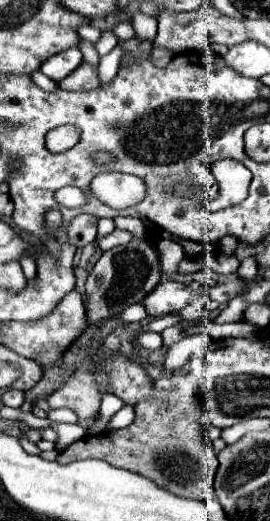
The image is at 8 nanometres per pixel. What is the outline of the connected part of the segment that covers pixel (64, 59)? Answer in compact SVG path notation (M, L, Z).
M67 49L67 51L61 51L57 53L55 57L49 57L43 65L41 65L41 71L53 79L53 81L61 81L65 79L69 73L73 73L79 65L83 63L83 55L79 49Z

